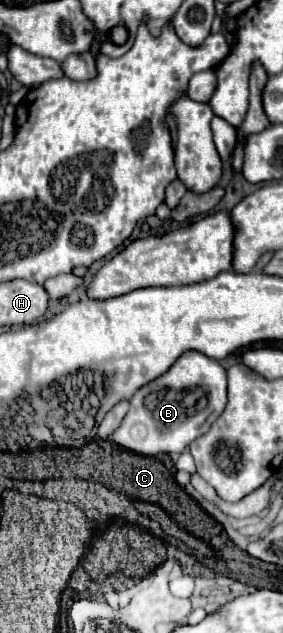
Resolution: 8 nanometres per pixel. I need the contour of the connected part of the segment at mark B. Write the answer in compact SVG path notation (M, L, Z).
M184 352L168 372L144 384L132 398L130 410L122 424L108 436L126 450L144 456L182 452L192 440L202 436L212 420L220 416L226 406L226 370L224 366L204 356L202 352Z

